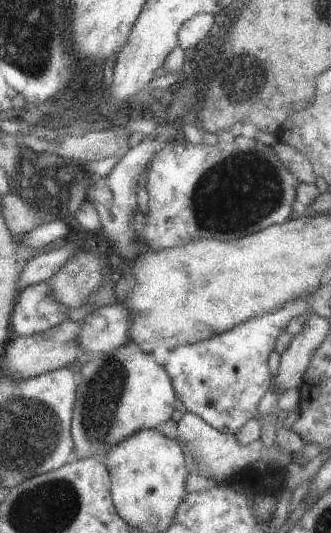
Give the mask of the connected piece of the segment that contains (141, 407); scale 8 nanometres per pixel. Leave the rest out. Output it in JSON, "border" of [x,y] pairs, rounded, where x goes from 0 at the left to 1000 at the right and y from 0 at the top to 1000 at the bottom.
{"border":[[[387,645],[251,672],[233,711],[211,801],[224,861],[287,857],[311,865],[311,850],[353,827],[420,805],[474,805],[498,794],[535,750],[498,692],[462,666],[432,657],[396,659]]]}

